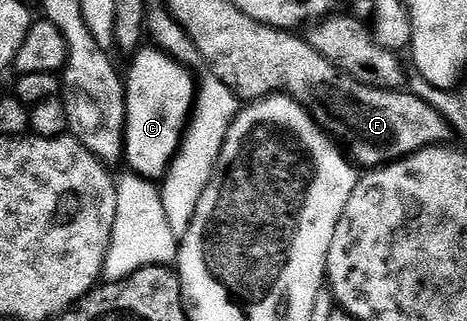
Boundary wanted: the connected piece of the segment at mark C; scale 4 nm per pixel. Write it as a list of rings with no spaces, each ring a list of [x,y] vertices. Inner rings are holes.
[[[141,48],[126,72],[123,161],[131,173],[153,180],[163,179],[180,147],[198,89],[193,71],[159,48]]]

